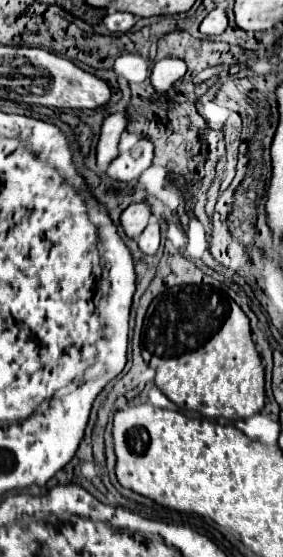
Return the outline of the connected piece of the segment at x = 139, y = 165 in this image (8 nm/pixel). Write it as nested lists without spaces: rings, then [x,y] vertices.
[[[139,139],[133,149],[121,153],[107,169],[107,175],[115,181],[133,181],[153,163],[153,143],[149,139]]]

